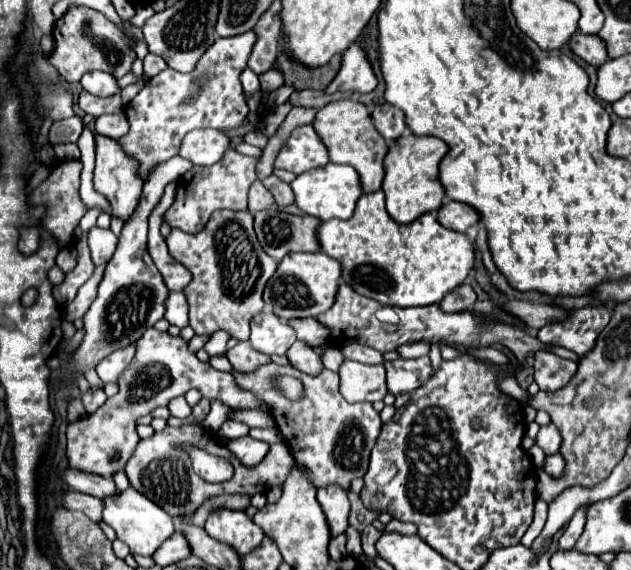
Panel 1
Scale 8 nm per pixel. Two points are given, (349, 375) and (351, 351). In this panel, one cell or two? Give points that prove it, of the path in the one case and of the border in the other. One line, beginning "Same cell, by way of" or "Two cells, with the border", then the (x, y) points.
Two cells, with the border (345, 359), (356, 360), (367, 364), (384, 364)

